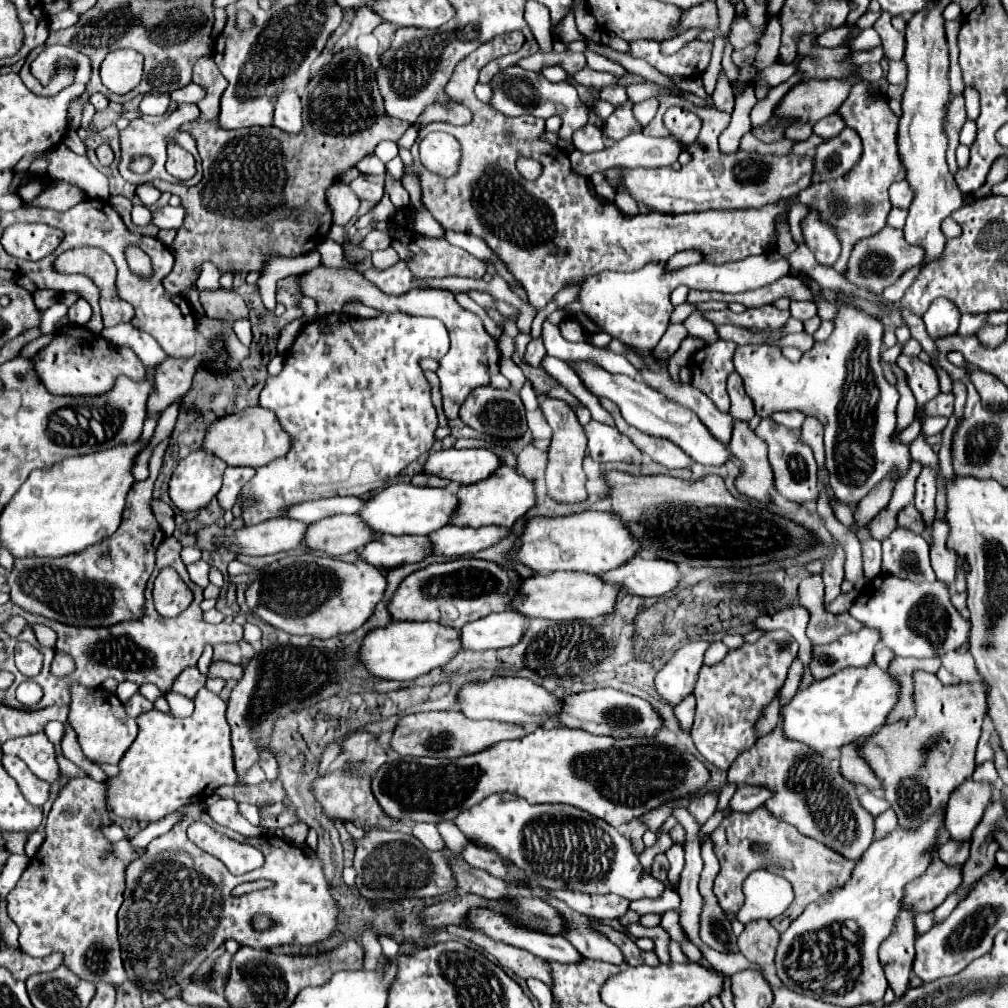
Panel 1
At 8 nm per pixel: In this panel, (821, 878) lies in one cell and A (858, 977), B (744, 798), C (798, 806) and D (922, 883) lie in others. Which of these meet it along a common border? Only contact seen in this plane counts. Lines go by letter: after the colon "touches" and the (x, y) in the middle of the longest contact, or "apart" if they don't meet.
A: touches (821, 897)
B: touches (745, 811)
C: touches (807, 836)
D: apart

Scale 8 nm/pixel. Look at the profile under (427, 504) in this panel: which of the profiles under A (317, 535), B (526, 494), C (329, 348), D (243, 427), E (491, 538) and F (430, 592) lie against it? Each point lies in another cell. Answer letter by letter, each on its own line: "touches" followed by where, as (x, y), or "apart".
A: touches (365, 524)
B: touches (456, 507)
C: touches (376, 490)
D: apart
E: touches (438, 529)
F: apart

